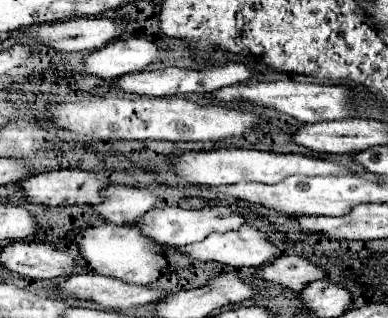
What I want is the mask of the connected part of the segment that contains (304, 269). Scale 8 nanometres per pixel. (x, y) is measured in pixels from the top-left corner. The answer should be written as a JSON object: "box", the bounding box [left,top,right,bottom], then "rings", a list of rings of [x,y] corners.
{"box":[254,256,324,292],"rings":[[[278,256],[274,262],[262,266],[254,278],[260,278],[264,282],[280,284],[286,290],[300,292],[306,284],[320,280],[324,276],[324,270],[312,262],[308,262],[304,256]]]}

